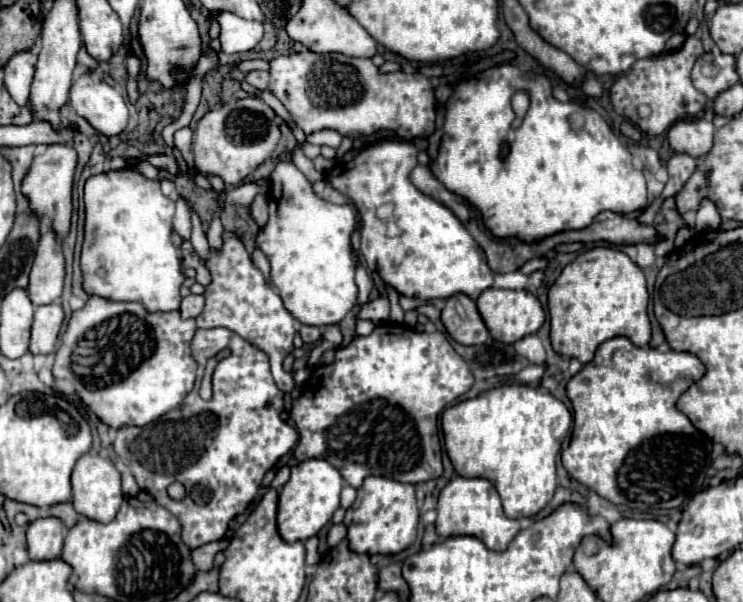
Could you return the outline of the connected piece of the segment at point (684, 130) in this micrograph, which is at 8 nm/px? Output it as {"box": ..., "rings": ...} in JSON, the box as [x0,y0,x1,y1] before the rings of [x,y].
{"box":[668,119,714,157],"rings":[[[710,119],[680,121],[670,127],[668,141],[676,153],[688,153],[692,157],[702,157],[710,151],[714,137],[714,125]]]}

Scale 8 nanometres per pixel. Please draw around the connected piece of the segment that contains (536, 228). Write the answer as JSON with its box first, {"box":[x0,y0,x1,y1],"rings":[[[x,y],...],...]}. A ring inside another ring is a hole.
{"box":[430,65,648,239],"rings":[[[502,65],[502,67],[494,67],[494,69],[488,69],[484,73],[480,73],[478,77],[470,79],[470,81],[464,81],[460,83],[452,95],[448,97],[446,101],[446,115],[444,115],[444,127],[442,127],[442,139],[440,139],[440,145],[438,149],[434,151],[434,159],[432,159],[432,145],[430,145],[430,169],[432,173],[444,183],[444,187],[448,187],[448,191],[452,193],[458,193],[460,197],[464,197],[468,203],[472,203],[474,207],[480,209],[482,213],[482,221],[484,225],[492,231],[492,235],[496,237],[510,237],[510,235],[518,235],[520,239],[542,239],[544,235],[554,235],[556,231],[566,231],[566,229],[584,229],[588,227],[594,217],[602,211],[616,211],[616,213],[630,213],[630,211],[640,211],[648,205],[646,201],[646,181],[644,181],[644,173],[640,169],[636,169],[632,165],[632,153],[626,149],[626,145],[622,145],[618,141],[618,137],[612,133],[610,125],[592,109],[588,111],[582,111],[584,117],[586,117],[586,125],[582,129],[582,133],[574,133],[570,129],[570,123],[568,123],[568,115],[572,111],[576,111],[578,107],[574,103],[560,103],[552,97],[550,93],[550,81],[544,77],[544,75],[534,75],[534,73],[522,73],[520,69],[512,67],[512,65]],[[516,89],[528,89],[530,95],[532,95],[532,105],[528,109],[528,113],[524,115],[524,119],[520,123],[516,123],[516,115],[512,111],[512,105],[510,105],[510,97]]]}

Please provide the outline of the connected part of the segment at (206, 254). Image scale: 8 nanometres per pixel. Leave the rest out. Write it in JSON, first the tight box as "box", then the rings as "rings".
{"box":[186,200,210,265],"rings":[[[186,200],[191,211],[191,222],[192,222],[192,233],[191,233],[191,242],[199,256],[202,264],[205,265],[206,260],[210,257],[210,247],[206,238],[205,233],[202,231],[201,221],[194,211],[192,204]]]}

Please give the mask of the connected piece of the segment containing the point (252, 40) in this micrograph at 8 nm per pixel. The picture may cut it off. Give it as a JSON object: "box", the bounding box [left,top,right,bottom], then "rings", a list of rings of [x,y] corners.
{"box":[220,11,264,55],"rings":[[[222,11],[220,25],[222,25],[222,31],[220,31],[222,51],[228,55],[254,49],[264,35],[264,29],[258,21],[240,19],[238,15],[228,11]]]}

